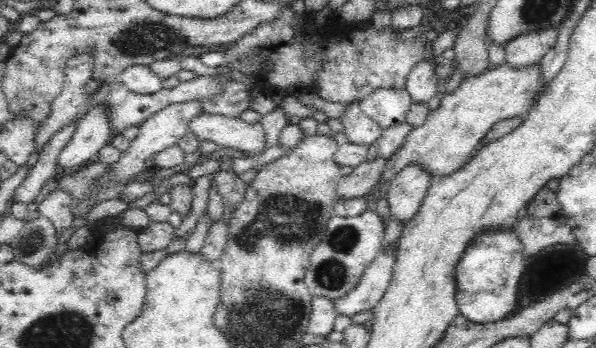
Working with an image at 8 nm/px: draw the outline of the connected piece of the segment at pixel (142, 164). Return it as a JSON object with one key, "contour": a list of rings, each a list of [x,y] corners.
{"contour":[[[197,100],[184,101],[183,103],[171,104],[169,107],[158,111],[153,117],[140,123],[140,130],[137,137],[130,141],[129,147],[120,153],[115,163],[107,164],[107,169],[93,179],[93,183],[87,185],[87,195],[83,199],[71,199],[70,215],[76,218],[85,218],[98,203],[92,201],[91,197],[107,189],[121,189],[141,177],[149,171],[151,157],[156,156],[160,151],[178,143],[183,133],[188,130],[188,123],[199,114],[199,102]]]}

